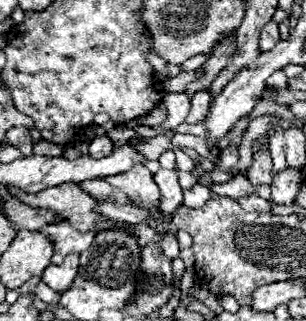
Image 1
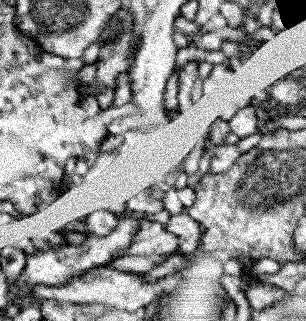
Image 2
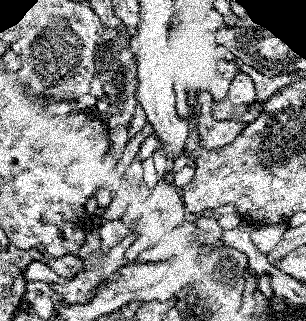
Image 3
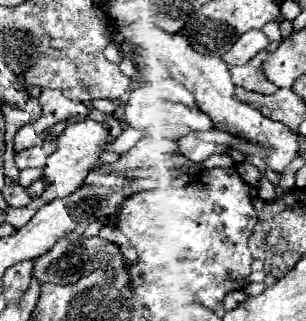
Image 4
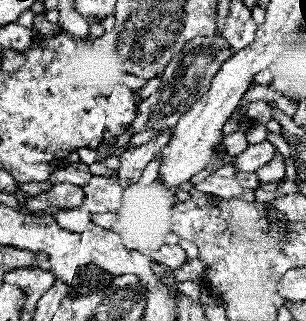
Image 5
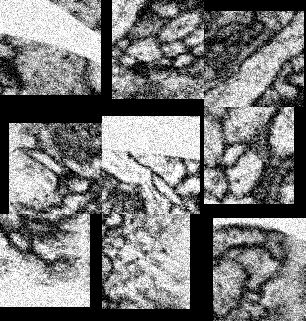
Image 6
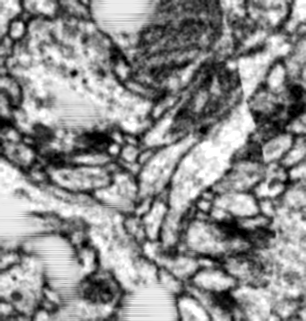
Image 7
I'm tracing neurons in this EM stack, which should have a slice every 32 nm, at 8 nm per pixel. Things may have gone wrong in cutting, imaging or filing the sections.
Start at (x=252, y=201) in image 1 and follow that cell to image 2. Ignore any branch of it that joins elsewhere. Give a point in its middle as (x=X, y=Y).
(x=222, y=157)

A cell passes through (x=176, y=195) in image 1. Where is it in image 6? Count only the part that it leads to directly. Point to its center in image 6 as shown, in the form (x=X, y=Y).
(x=243, y=179)

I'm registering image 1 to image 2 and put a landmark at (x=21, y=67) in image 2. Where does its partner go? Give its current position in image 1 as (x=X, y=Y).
(x=118, y=52)

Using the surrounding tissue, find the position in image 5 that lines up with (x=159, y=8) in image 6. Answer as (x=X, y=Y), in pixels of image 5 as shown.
(x=231, y=142)

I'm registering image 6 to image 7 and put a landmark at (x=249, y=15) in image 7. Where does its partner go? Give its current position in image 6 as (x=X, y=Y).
(x=257, y=18)

